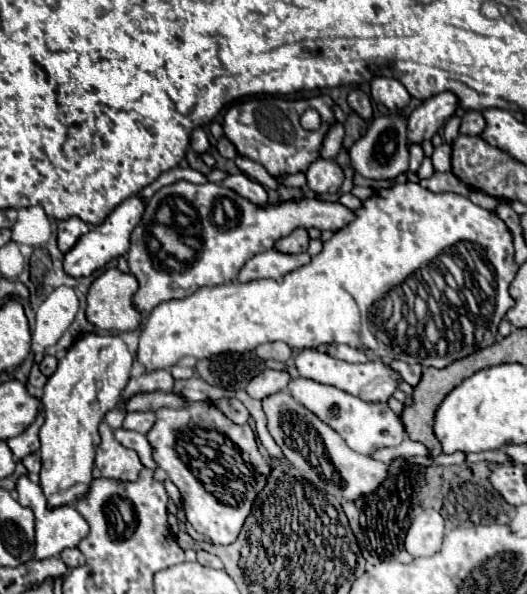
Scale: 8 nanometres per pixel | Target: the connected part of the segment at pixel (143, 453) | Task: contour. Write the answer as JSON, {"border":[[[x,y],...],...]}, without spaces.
{"border":[[[115,429],[115,439],[123,445],[123,447],[129,447],[133,451],[139,453],[141,457],[141,463],[147,467],[147,469],[155,469],[155,461],[151,457],[151,445],[149,441],[145,439],[145,435],[137,433],[137,431],[127,431],[127,429]]]}

